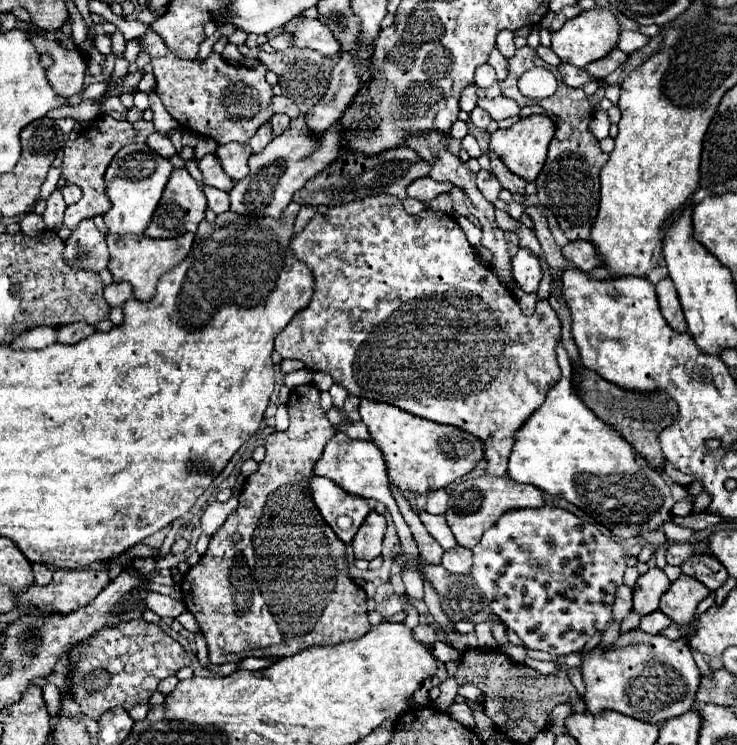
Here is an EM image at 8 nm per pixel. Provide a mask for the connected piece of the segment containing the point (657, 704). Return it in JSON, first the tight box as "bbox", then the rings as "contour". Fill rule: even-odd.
{"bbox":[581,630,701,724],"contour":[[[641,630],[635,632],[635,638],[649,640],[629,646],[613,646],[605,652],[595,648],[589,654],[583,654],[581,674],[587,686],[587,710],[591,714],[615,710],[649,724],[661,724],[689,712],[701,684],[701,672],[689,644],[685,640],[669,640],[665,636],[645,634]]]}

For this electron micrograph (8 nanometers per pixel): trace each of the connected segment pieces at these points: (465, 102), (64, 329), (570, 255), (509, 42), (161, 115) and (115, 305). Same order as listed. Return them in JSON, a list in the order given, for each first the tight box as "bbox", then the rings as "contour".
[{"bbox":[459,84,477,112],"contour":[[[471,84],[471,86],[467,86],[465,90],[463,90],[463,94],[461,94],[461,102],[459,102],[459,106],[461,106],[461,110],[465,110],[465,112],[471,112],[475,106],[477,106],[477,94],[475,94],[475,84]]]},{"bbox":[55,324,97,344],"contour":[[[63,324],[63,326],[57,326],[55,332],[57,332],[57,342],[75,344],[75,342],[95,334],[97,328],[91,324]]]},{"bbox":[561,240,601,272],"contour":[[[573,240],[573,242],[565,244],[561,248],[561,252],[569,262],[573,262],[583,272],[589,272],[601,264],[601,260],[589,240]]]},{"bbox":[497,30,515,58],"contour":[[[503,30],[497,36],[497,48],[505,58],[511,58],[515,54],[515,44],[513,44],[513,32],[511,30]]]},{"bbox":[149,92,179,138],"contour":[[[149,92],[149,104],[151,104],[151,110],[155,112],[155,118],[153,118],[155,132],[159,132],[161,136],[171,138],[171,134],[177,130],[179,122],[163,108],[163,104],[161,104],[161,100],[159,100],[159,96],[155,92]]]},{"bbox":[105,284,135,326],"contour":[[[109,284],[105,286],[105,300],[111,306],[111,322],[117,326],[123,322],[123,304],[131,298],[135,298],[131,284]]]}]

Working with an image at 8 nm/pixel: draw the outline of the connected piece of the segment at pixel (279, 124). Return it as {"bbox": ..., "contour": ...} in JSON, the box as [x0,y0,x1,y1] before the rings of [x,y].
{"bbox":[271,114,289,136],"contour":[[[275,114],[273,118],[271,118],[271,126],[273,126],[273,134],[275,136],[279,136],[281,132],[285,132],[287,128],[289,128],[289,116],[287,114]]]}

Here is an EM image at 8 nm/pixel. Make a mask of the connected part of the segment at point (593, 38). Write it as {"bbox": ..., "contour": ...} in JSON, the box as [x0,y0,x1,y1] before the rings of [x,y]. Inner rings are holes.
{"bbox":[551,8,619,68],"contour":[[[591,8],[581,12],[579,16],[567,20],[561,30],[551,34],[551,50],[561,58],[561,62],[573,64],[577,68],[585,68],[589,62],[605,58],[613,48],[617,48],[619,40],[619,22],[605,8]]]}

